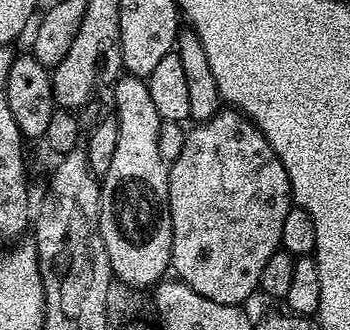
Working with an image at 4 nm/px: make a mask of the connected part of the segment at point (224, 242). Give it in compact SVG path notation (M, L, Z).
M219 110L212 118L195 123L187 131L184 138L184 150L180 150L180 158L169 161L170 181L168 182L168 202L170 203L170 217L172 218L172 250L170 262L172 272L182 283L192 286L196 294L204 294L204 298L212 298L212 302L224 302L225 304L245 305L246 299L253 292L259 291L261 271L268 263L268 258L276 254L282 248L280 230L284 230L284 217L292 206L290 194L290 179L288 170L284 170L284 162L276 158L272 146L264 138L264 134L247 116L243 116L238 110Z

